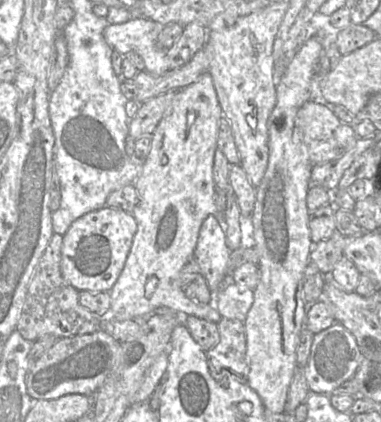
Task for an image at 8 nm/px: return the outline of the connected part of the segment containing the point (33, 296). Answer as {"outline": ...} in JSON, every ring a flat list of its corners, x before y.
{"outline":[[54,233,41,256,28,286,25,302,16,330,22,337,34,342,45,335,57,339,85,335,101,329,102,317,90,312,79,302,79,292,61,273,63,235]]}

